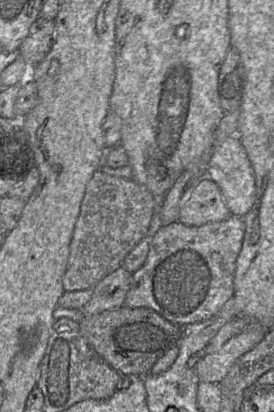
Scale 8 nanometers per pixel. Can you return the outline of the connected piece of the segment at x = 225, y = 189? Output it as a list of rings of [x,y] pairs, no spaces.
[[[237,137],[216,145],[206,176],[220,189],[232,216],[244,217],[255,200],[255,179],[246,151]]]

